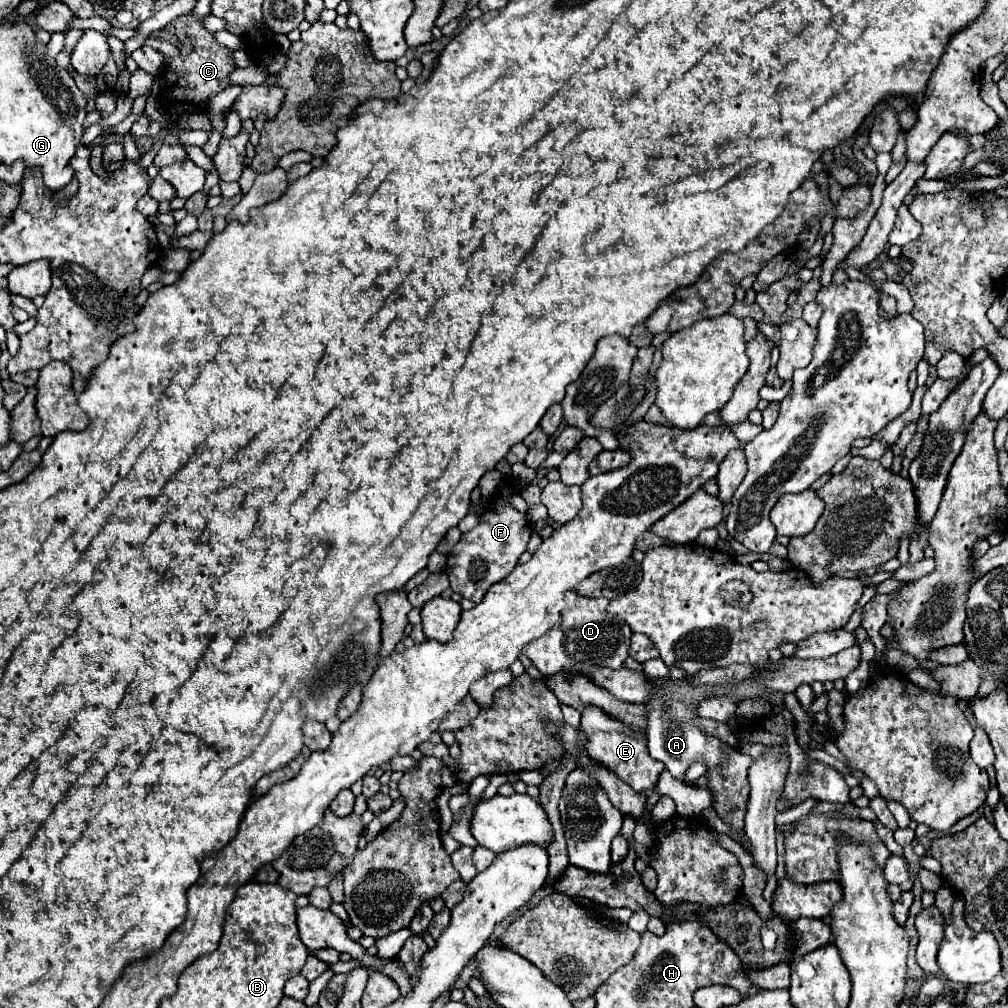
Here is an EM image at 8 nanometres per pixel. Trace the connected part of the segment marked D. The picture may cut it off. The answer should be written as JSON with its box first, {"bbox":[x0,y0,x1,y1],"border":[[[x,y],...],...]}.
{"bbox":[523,592,631,676],"border":[[[567,592],[565,594],[565,608],[561,612],[561,622],[557,622],[545,636],[529,642],[523,648],[523,654],[533,662],[533,666],[537,666],[537,670],[543,676],[553,676],[557,672],[569,672],[569,674],[585,674],[589,676],[595,668],[613,668],[619,670],[625,662],[625,658],[629,656],[629,638],[631,638],[631,630],[627,624],[623,622],[615,622],[611,618],[611,614],[607,612],[607,598],[587,598],[587,596],[579,596],[577,592]]]}

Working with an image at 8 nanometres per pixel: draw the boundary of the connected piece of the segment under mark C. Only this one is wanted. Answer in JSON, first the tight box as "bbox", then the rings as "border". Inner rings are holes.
{"bbox":[157,12,235,124],"border":[[[193,12],[175,18],[163,30],[171,32],[175,36],[175,40],[177,40],[175,48],[179,50],[179,56],[177,58],[163,56],[163,68],[157,76],[161,82],[161,92],[159,92],[157,100],[159,100],[161,110],[167,114],[169,122],[177,124],[179,120],[187,120],[195,112],[207,114],[209,98],[219,94],[227,86],[231,86],[229,74],[235,70],[235,60],[233,60],[233,52],[227,46],[219,44],[215,40],[215,34],[203,26],[203,18],[195,16]],[[185,40],[189,40],[189,44],[191,44],[191,50],[187,56],[183,56]]]}

